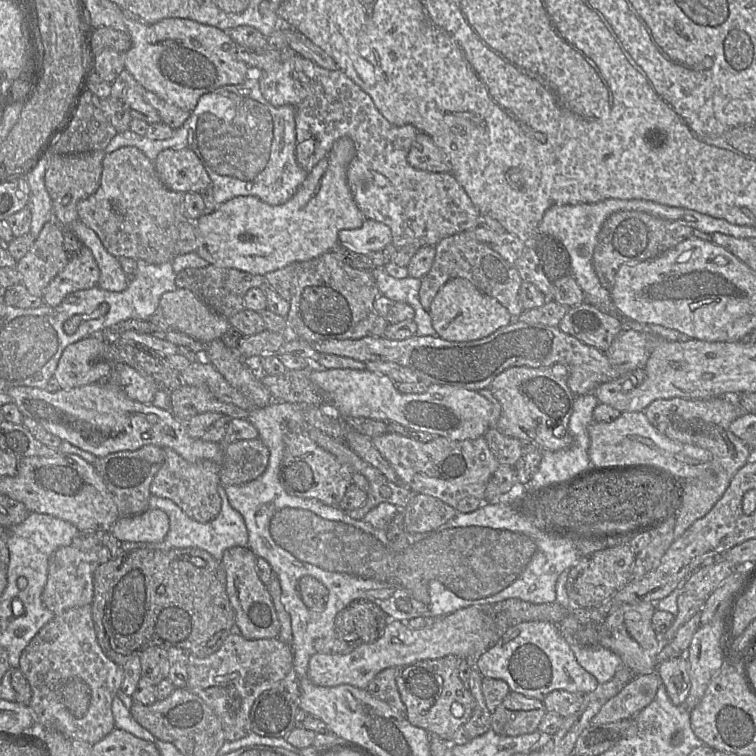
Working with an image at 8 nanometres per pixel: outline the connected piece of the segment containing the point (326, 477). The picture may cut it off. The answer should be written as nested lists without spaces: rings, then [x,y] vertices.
[[[289,430],[284,435],[283,442],[284,453],[279,466],[282,487],[293,496],[315,498],[327,505],[338,506],[352,483],[355,471],[321,448],[301,430]]]

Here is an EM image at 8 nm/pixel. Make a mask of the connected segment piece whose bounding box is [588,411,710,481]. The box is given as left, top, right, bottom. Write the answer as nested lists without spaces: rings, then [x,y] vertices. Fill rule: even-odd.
[[[643,411],[621,413],[610,423],[593,422],[588,433],[588,455],[591,462],[589,467],[647,467],[667,476],[678,477],[682,481],[695,478],[708,469],[709,451],[669,439],[649,422]]]

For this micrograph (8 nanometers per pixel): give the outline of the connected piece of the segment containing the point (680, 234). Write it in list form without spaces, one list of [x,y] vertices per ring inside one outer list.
[[[618,211],[611,214],[601,227],[593,254],[593,268],[601,285],[610,291],[621,265],[653,259],[689,238],[710,240],[711,235],[645,212]]]

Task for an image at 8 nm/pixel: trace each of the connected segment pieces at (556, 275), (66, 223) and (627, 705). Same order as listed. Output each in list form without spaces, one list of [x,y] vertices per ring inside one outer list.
[[[537,235],[535,251],[541,261],[546,277],[554,283],[570,274],[567,251],[563,244],[549,235]]]
[[[102,150],[73,155],[50,153],[44,182],[51,198],[53,219],[62,227],[69,227],[71,223],[78,219],[78,202],[92,195],[99,188],[102,160],[105,155]]]
[[[656,672],[635,676],[618,694],[603,704],[591,719],[590,724],[632,718],[653,701],[661,683]]]

